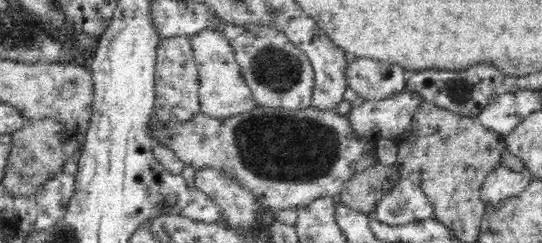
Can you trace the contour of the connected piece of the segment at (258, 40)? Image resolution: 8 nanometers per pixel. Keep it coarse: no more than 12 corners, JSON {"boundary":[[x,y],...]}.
{"boundary":[[270,23],[221,30],[258,106],[313,105],[314,66]]}

